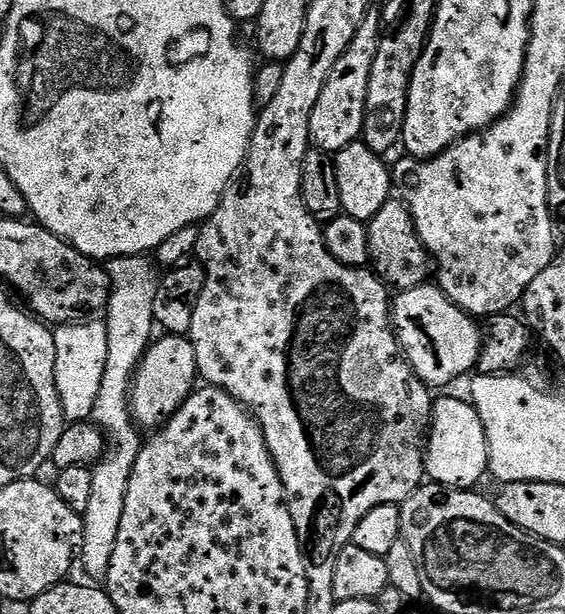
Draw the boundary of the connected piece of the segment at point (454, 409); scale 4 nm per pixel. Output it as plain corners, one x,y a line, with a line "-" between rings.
436,398
431,409
431,425
425,448
425,475
430,482
440,483
442,487
474,488
475,482
489,471
487,438
481,417
474,403
463,399

